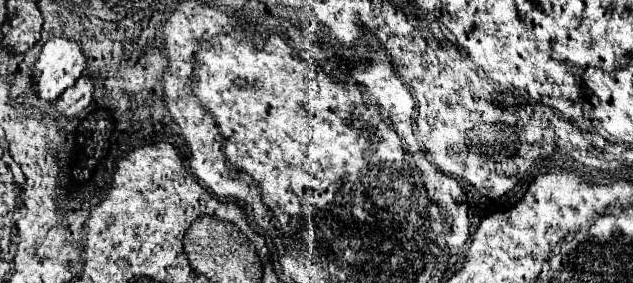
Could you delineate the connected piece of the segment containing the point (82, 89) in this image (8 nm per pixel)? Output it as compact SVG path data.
M79 79L73 87L69 87L57 101L55 107L63 117L75 117L79 111L83 111L93 99L93 83L89 79Z

